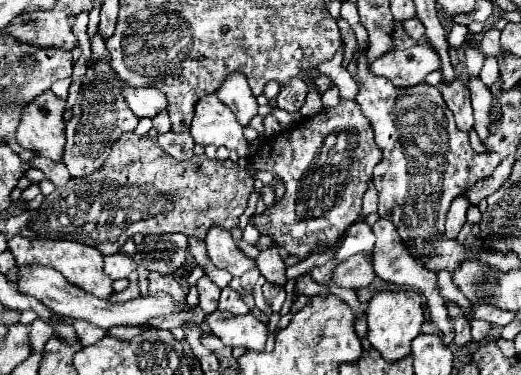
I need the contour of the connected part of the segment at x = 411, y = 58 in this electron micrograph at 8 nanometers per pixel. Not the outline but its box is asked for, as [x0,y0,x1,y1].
[371,45,439,87]

